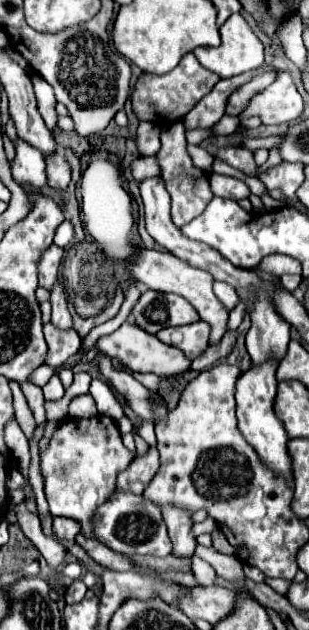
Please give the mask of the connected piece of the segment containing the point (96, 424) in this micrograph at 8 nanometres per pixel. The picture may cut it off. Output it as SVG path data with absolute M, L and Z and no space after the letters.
M108 416L62 422L40 460L50 514L76 520L82 536L94 540L94 512L114 494L118 474L130 466L134 456L122 444L118 426Z

